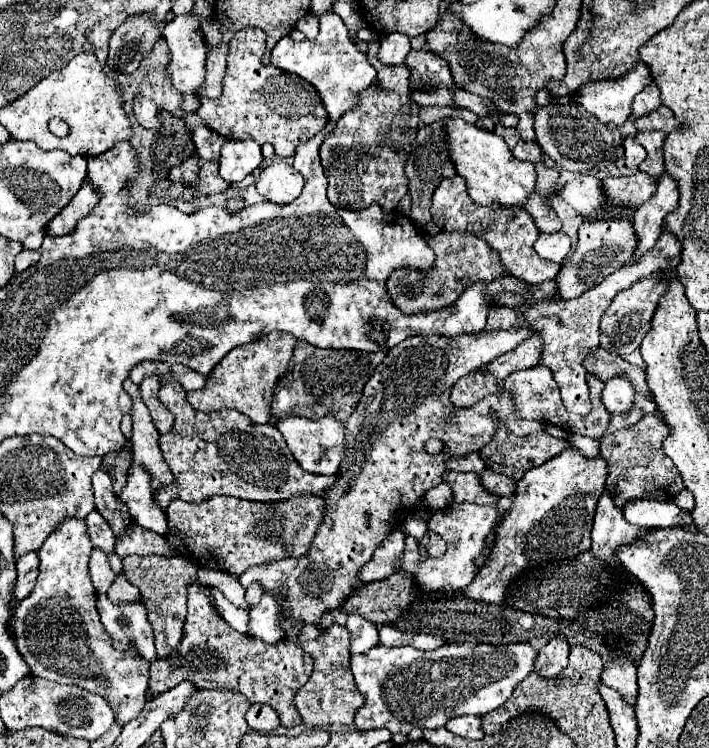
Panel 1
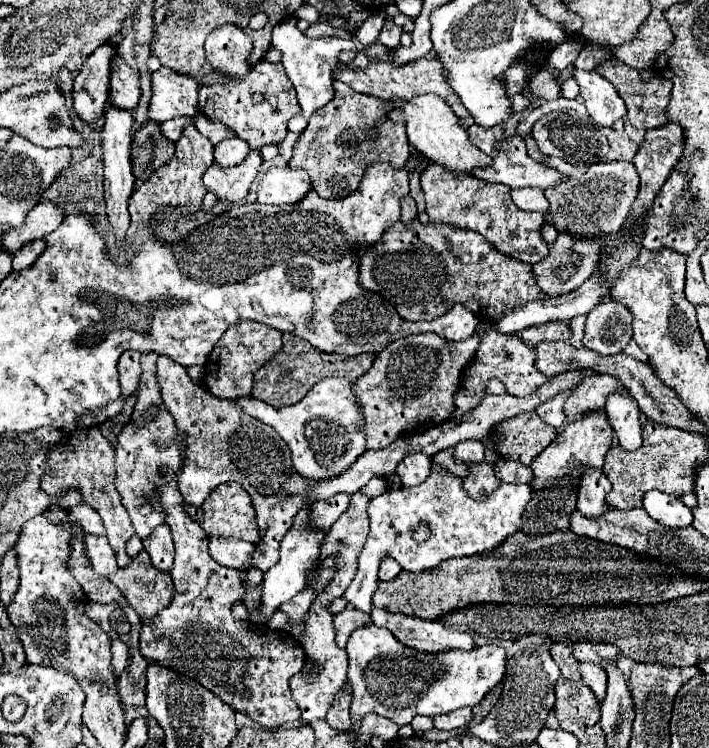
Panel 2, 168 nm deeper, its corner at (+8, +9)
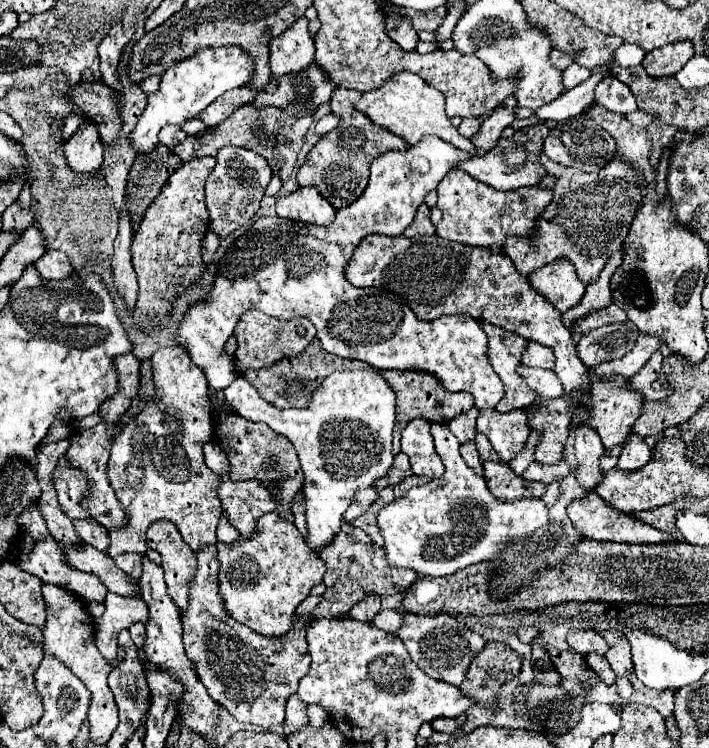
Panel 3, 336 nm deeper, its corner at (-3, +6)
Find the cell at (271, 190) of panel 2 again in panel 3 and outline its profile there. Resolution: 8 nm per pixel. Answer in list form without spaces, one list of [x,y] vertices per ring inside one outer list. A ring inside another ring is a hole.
[[[298,188],[294,194],[278,198],[278,202],[276,202],[276,214],[280,218],[288,218],[288,220],[294,220],[294,222],[304,222],[306,226],[314,226],[314,224],[316,226],[328,226],[334,220],[336,210],[330,206],[330,202],[326,202],[318,194],[318,190],[314,190],[314,188]]]

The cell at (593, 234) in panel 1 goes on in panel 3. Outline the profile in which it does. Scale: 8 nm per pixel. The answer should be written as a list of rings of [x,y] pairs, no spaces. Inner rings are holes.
[[[556,260],[542,270],[536,270],[530,274],[530,282],[534,290],[540,290],[540,294],[544,294],[544,298],[548,298],[548,302],[552,302],[562,314],[576,306],[586,290],[586,284],[580,282],[568,260]]]

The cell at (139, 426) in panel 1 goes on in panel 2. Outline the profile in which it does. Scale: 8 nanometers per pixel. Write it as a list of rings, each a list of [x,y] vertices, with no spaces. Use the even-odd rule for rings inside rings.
[[[177,481],[157,487],[157,495],[175,541],[175,563],[171,567],[175,597],[153,621],[141,621],[141,655],[149,663],[191,675],[191,679],[199,681],[237,711],[247,713],[261,727],[273,729],[285,723],[297,723],[301,711],[291,699],[289,679],[305,665],[305,653],[299,641],[289,631],[271,629],[253,621],[235,621],[231,615],[231,605],[249,587],[259,585],[263,573],[257,569],[245,573],[229,569],[209,557],[205,531],[185,511]]]

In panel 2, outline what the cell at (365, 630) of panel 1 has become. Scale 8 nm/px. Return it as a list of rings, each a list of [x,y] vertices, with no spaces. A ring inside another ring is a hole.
[[[431,469],[429,479],[417,487],[391,489],[381,497],[371,499],[367,511],[371,531],[367,543],[359,555],[359,571],[345,591],[345,599],[351,607],[371,613],[371,595],[377,589],[379,561],[389,555],[401,563],[407,571],[423,571],[437,567],[441,561],[453,557],[467,557],[489,551],[503,543],[507,535],[513,535],[521,527],[521,515],[531,499],[531,485],[501,483],[491,497],[473,501],[461,487],[461,479],[441,469]],[[419,523],[429,523],[431,537],[425,543],[413,541],[413,531]]]

